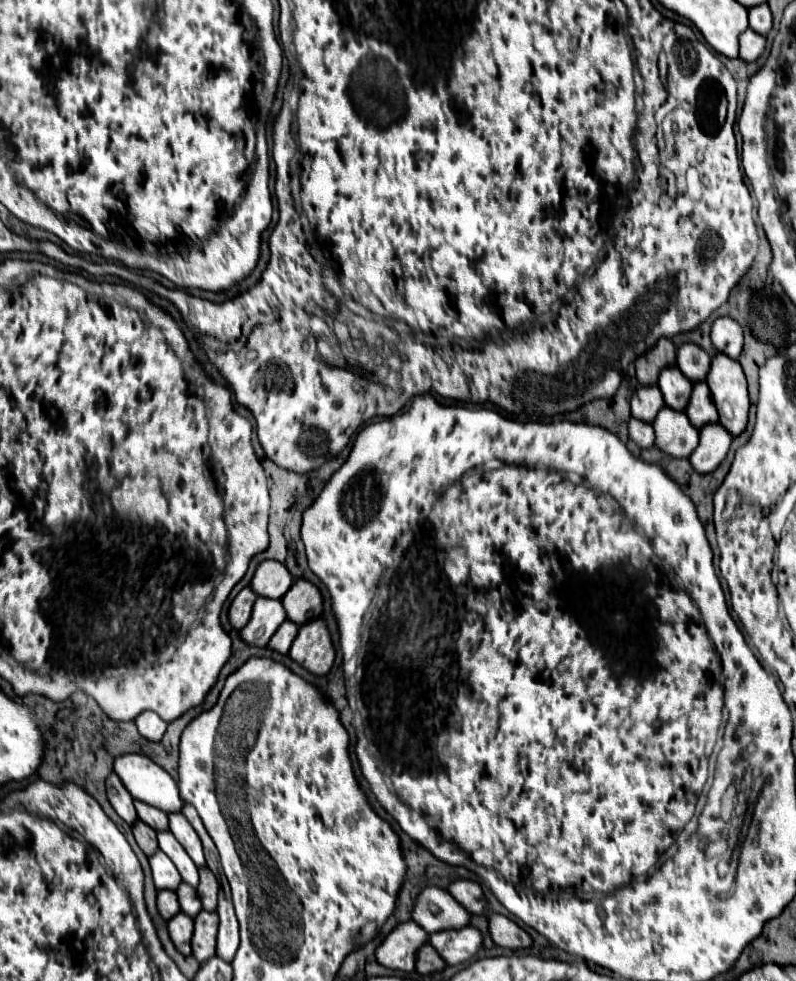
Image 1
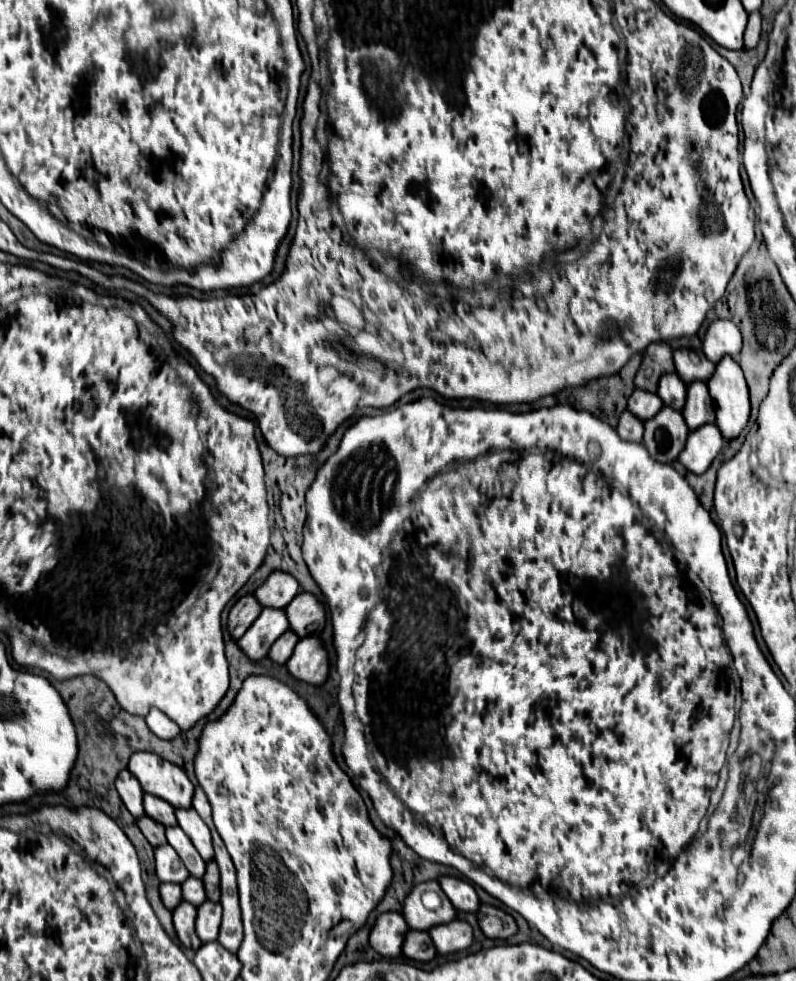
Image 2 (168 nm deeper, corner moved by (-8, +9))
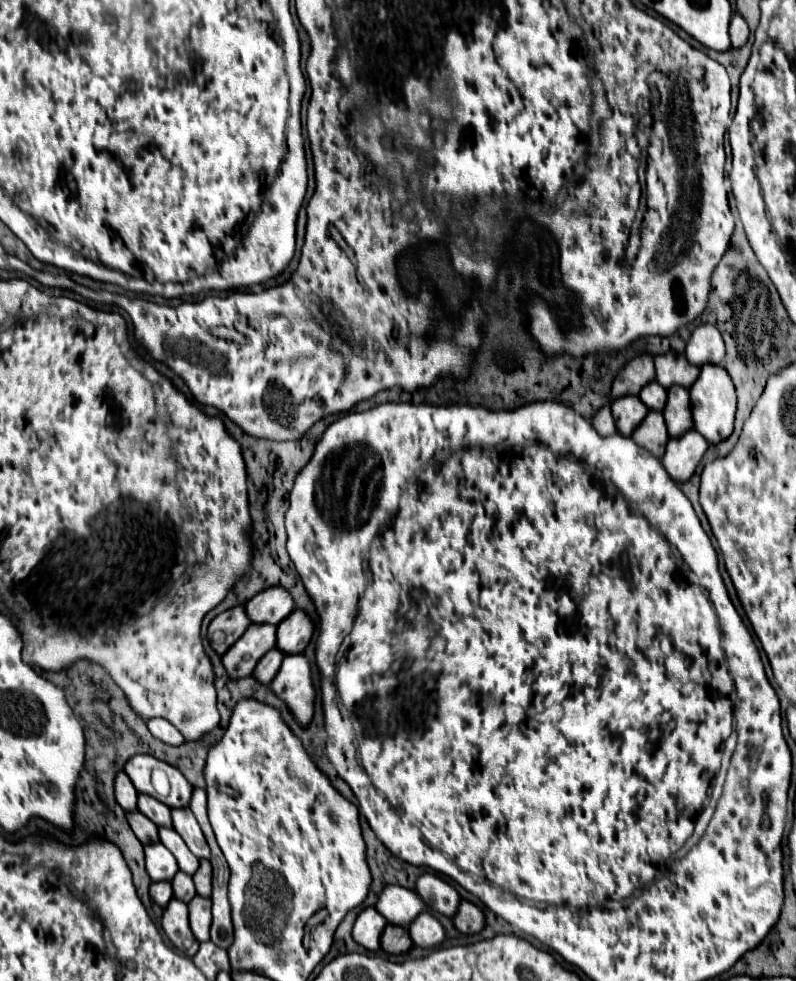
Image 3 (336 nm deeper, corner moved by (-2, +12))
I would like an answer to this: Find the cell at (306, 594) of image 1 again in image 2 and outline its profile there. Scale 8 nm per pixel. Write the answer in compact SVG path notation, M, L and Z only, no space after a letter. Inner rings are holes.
M300 592L290 602L290 608L286 608L286 616L290 622L290 630L298 638L320 634L324 630L324 624L326 624L324 606L308 592Z

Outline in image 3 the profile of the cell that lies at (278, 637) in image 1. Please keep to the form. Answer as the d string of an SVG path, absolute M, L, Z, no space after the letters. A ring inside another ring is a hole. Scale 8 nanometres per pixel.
M276 647L270 649L268 655L264 655L264 657L258 661L258 665L256 665L256 669L254 669L254 677L256 677L260 683L270 683L270 681L274 679L274 675L278 673L282 659L284 659L284 653L280 653L280 649L276 649Z

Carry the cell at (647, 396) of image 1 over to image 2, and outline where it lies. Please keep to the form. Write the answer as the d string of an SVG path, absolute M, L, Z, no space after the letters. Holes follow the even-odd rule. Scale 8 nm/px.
M634 390L632 396L628 398L628 412L632 412L634 416L638 416L638 420L642 420L642 422L654 418L654 414L660 408L662 408L662 402L658 400L656 394L650 394L650 392Z

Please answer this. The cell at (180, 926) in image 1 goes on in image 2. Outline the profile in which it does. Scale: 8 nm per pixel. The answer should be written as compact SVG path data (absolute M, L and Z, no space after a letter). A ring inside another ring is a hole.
M180 902L172 910L172 920L174 920L174 930L178 934L178 940L192 950L198 950L202 946L200 938L194 932L194 920L196 920L196 908L190 902Z

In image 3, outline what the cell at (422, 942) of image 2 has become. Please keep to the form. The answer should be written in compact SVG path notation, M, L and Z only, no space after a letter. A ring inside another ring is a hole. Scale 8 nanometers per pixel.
M388 925L384 929L384 933L382 933L382 949L386 953L402 955L402 953L408 953L412 947L414 947L414 941L412 941L412 937L408 935L406 929L396 927L396 925Z

